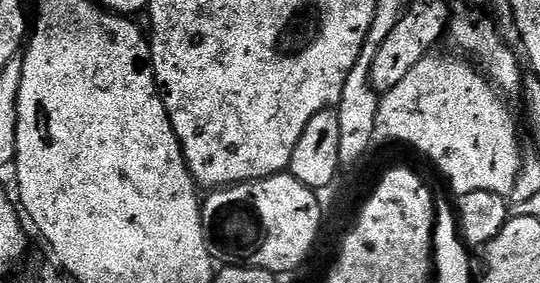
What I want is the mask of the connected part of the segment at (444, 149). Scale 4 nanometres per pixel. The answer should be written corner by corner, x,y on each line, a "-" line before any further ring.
431,53
416,63
397,86
379,98
373,118
373,140
378,143
398,141
414,147
432,161
448,181
453,196
461,197
473,191
509,196
520,173
520,149
510,115
493,90
489,80
474,65

